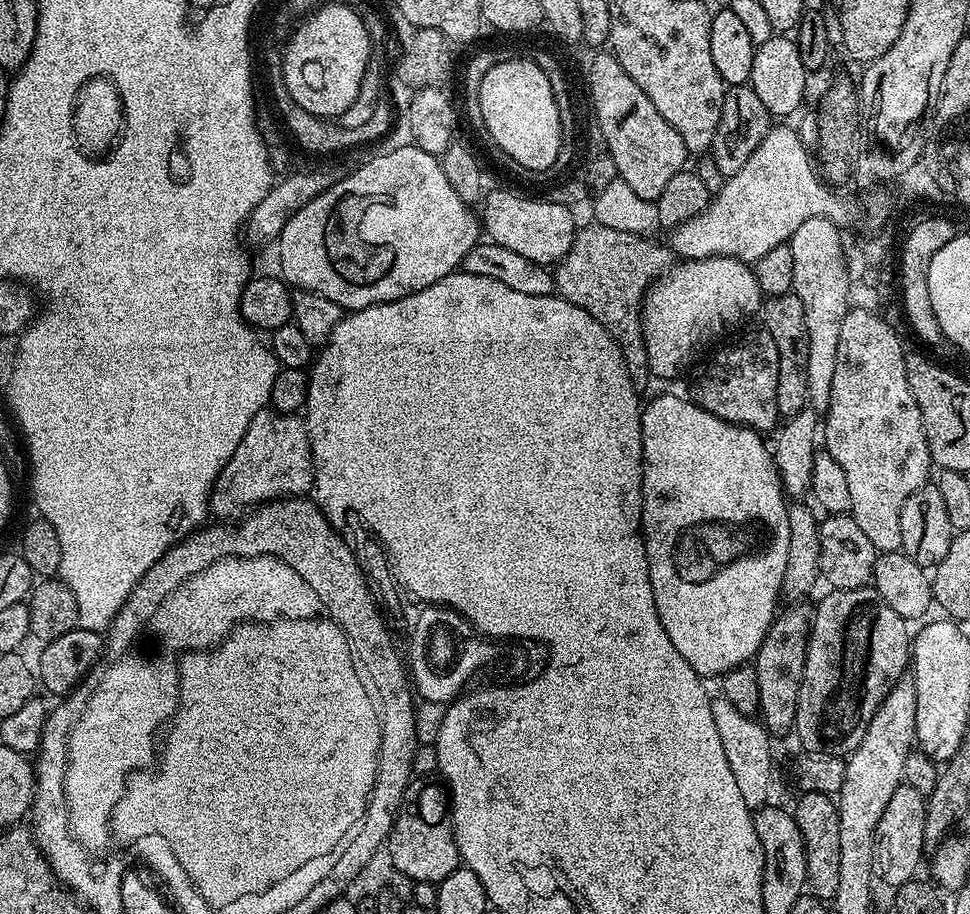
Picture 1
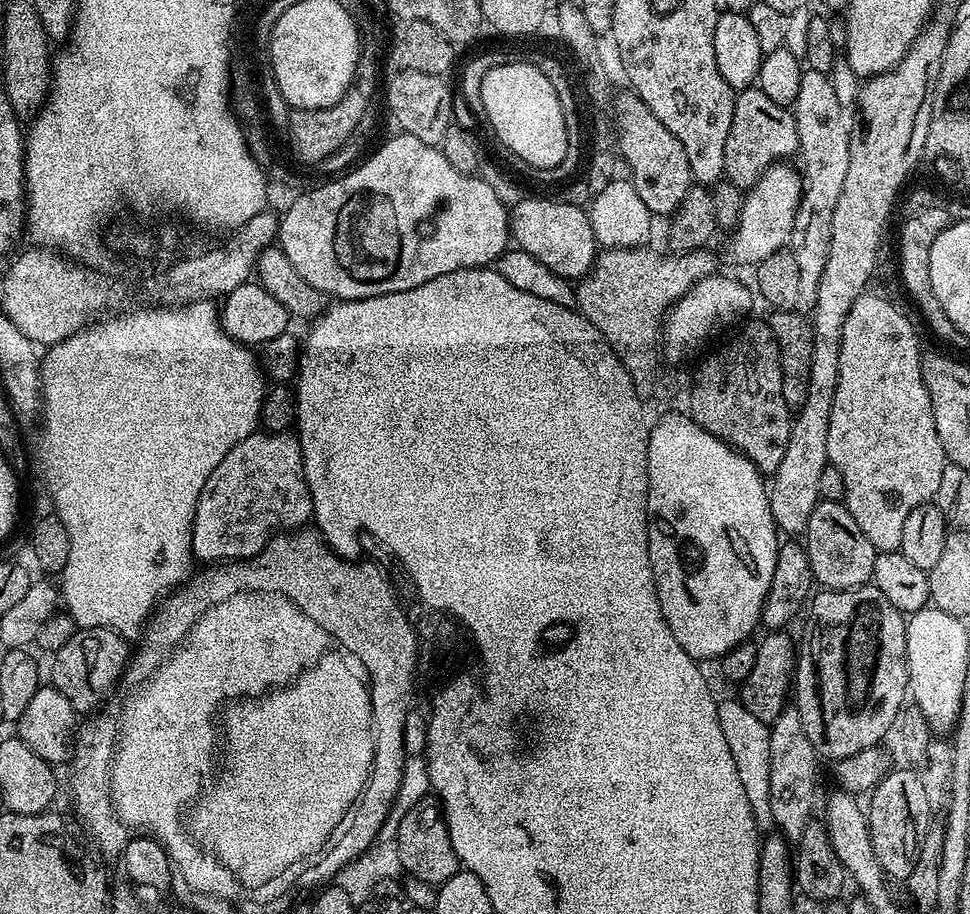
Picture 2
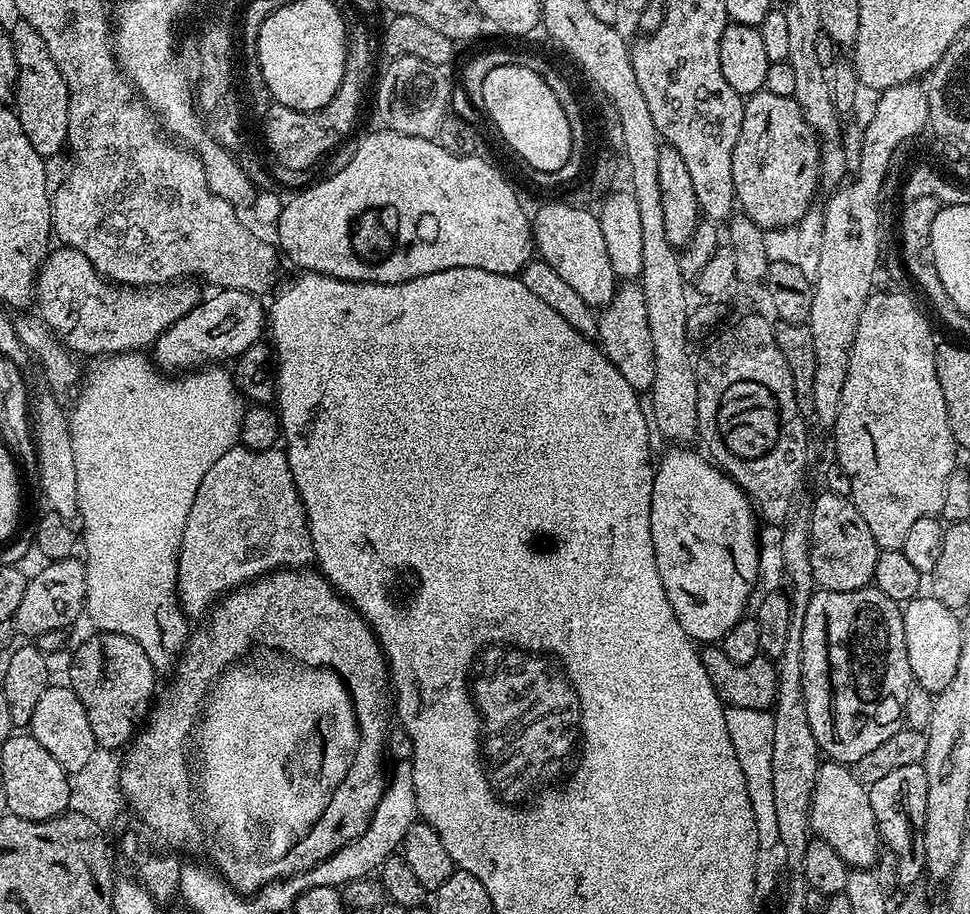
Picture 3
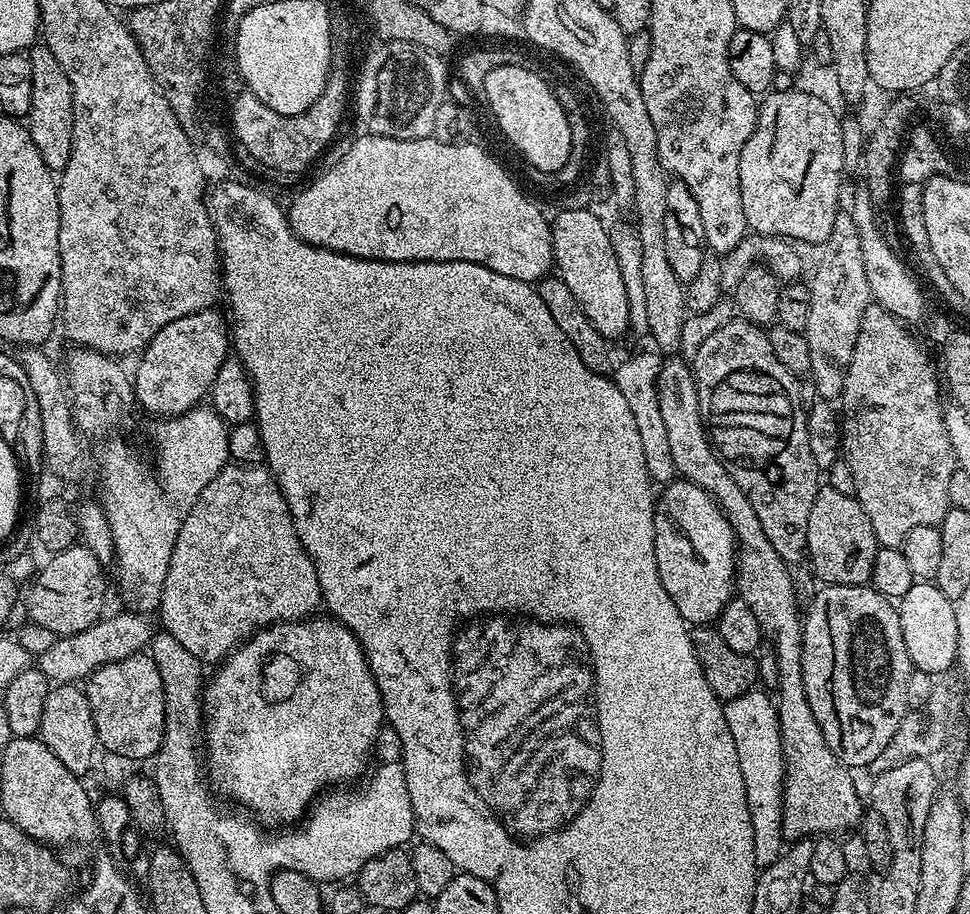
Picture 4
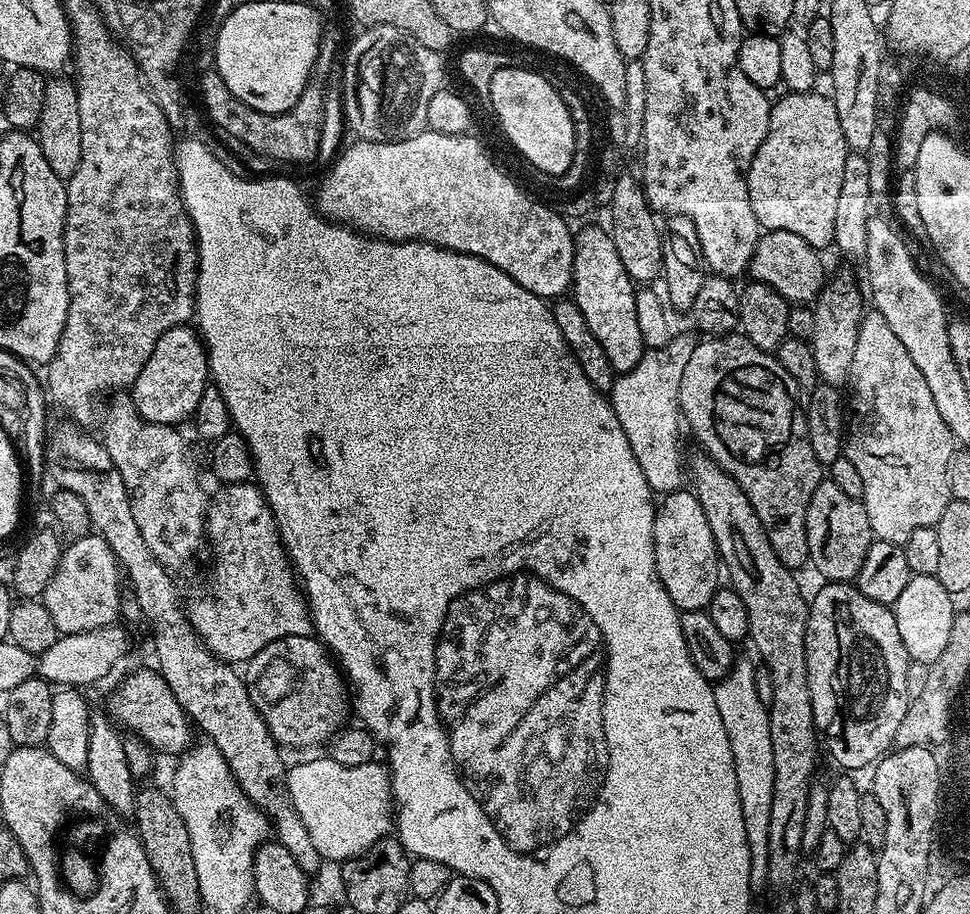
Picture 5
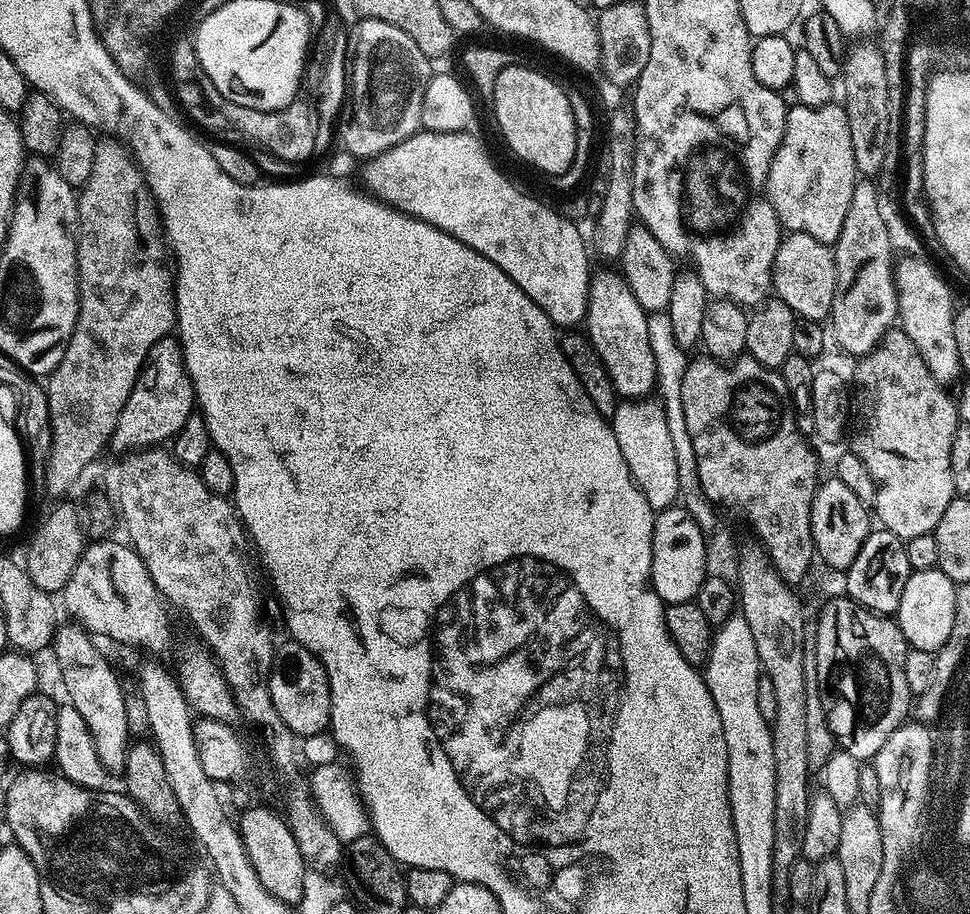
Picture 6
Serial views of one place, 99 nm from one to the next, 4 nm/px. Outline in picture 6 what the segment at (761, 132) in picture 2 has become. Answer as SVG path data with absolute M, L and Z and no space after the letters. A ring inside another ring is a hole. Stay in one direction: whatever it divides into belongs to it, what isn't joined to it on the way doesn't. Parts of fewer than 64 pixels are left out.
M796 102L788 108L782 142L770 162L766 195L774 206L776 216L788 232L810 234L818 242L835 245L842 234L842 222L846 222L846 210L850 210L850 194L858 179L854 162L854 146L850 146L850 122L844 113L843 103L833 102L826 106L811 108Z

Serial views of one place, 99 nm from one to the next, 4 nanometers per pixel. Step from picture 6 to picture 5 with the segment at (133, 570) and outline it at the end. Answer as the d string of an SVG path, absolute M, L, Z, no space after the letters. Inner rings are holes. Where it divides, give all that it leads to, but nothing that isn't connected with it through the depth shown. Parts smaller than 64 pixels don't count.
M89 534L71 541L63 549L57 569L42 595L57 633L69 636L117 623L121 619L120 580L122 584L121 566L114 550L110 550L102 537Z

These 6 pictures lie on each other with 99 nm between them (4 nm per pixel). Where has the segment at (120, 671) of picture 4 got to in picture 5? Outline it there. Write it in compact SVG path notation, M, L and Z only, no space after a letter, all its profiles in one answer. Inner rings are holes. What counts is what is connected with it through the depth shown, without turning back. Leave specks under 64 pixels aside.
M140 668L133 676L132 673L125 675L107 697L109 700L106 712L113 724L119 726L125 733L142 738L154 750L165 748L172 758L176 758L189 747L190 719L159 671L152 668L151 670Z

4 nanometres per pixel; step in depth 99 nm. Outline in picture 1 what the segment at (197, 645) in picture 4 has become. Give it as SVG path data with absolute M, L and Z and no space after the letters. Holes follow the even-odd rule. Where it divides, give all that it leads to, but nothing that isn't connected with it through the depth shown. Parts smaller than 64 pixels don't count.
M265 410L250 422L246 434L242 434L242 442L238 442L238 450L234 450L230 462L222 466L212 484L210 512L220 519L217 521L232 522L243 517L253 506L281 498L300 498L313 491L308 425L299 415L288 415L292 414L284 410Z

